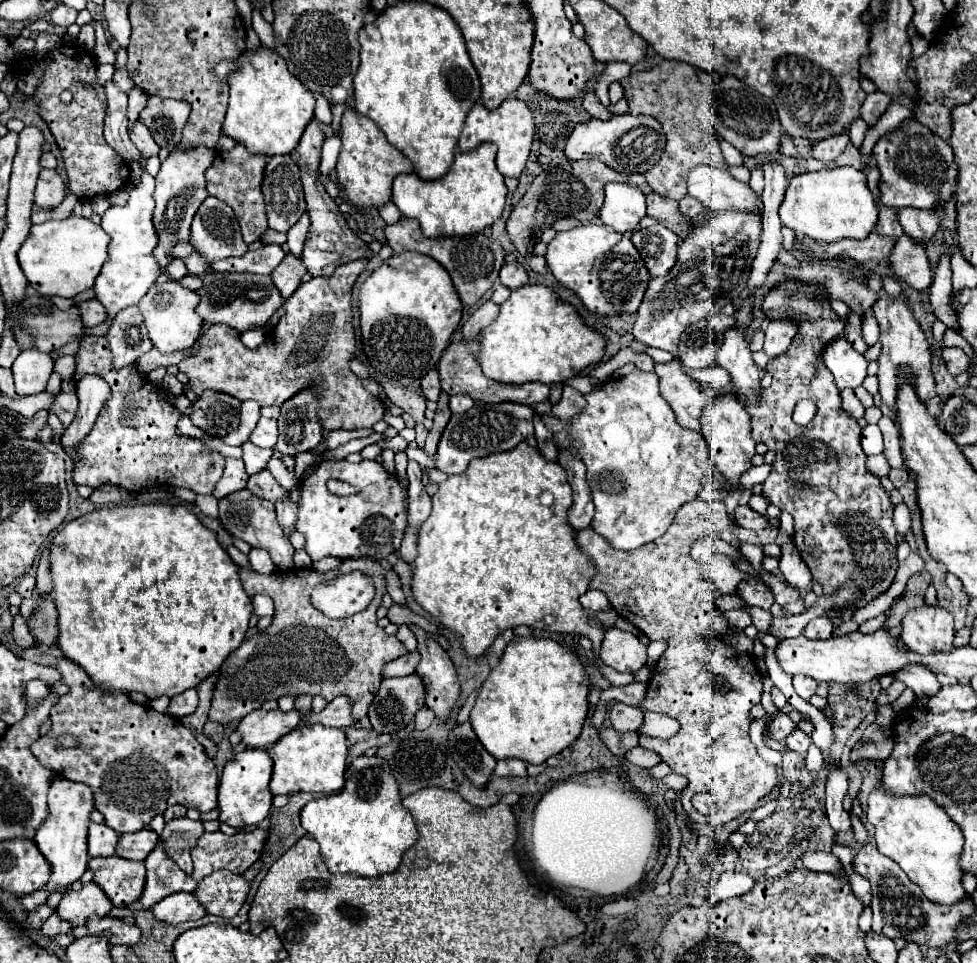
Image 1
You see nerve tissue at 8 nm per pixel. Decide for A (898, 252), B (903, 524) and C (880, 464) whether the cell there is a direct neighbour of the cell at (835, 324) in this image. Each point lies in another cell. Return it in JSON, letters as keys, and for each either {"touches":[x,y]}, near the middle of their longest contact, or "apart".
{"A":"apart","B":{"touches":[893,523]},"C":{"touches":[869,470]}}

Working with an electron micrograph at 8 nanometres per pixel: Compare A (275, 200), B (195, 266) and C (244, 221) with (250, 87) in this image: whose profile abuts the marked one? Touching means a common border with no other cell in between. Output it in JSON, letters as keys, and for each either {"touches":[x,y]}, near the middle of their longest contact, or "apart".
{"A":{"touches":[280,155]},"B":"apart","C":{"touches":[252,152]}}

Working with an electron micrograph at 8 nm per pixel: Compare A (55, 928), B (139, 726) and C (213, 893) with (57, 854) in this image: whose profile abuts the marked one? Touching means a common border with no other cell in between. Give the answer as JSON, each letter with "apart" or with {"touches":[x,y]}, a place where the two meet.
{"A":"apart","B":{"touches":[80,782]},"C":"apart"}

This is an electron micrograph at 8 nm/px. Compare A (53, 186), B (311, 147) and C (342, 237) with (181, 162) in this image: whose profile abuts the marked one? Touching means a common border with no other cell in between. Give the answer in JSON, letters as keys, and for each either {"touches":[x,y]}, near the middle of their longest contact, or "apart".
{"A":"apart","B":"apart","C":"apart"}

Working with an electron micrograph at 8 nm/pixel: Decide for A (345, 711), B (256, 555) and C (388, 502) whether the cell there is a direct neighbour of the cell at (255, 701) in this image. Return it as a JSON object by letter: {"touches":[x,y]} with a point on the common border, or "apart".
{"A":{"touches":[352,704]},"B":{"touches":[265,573]},"C":{"touches":[359,557]}}

